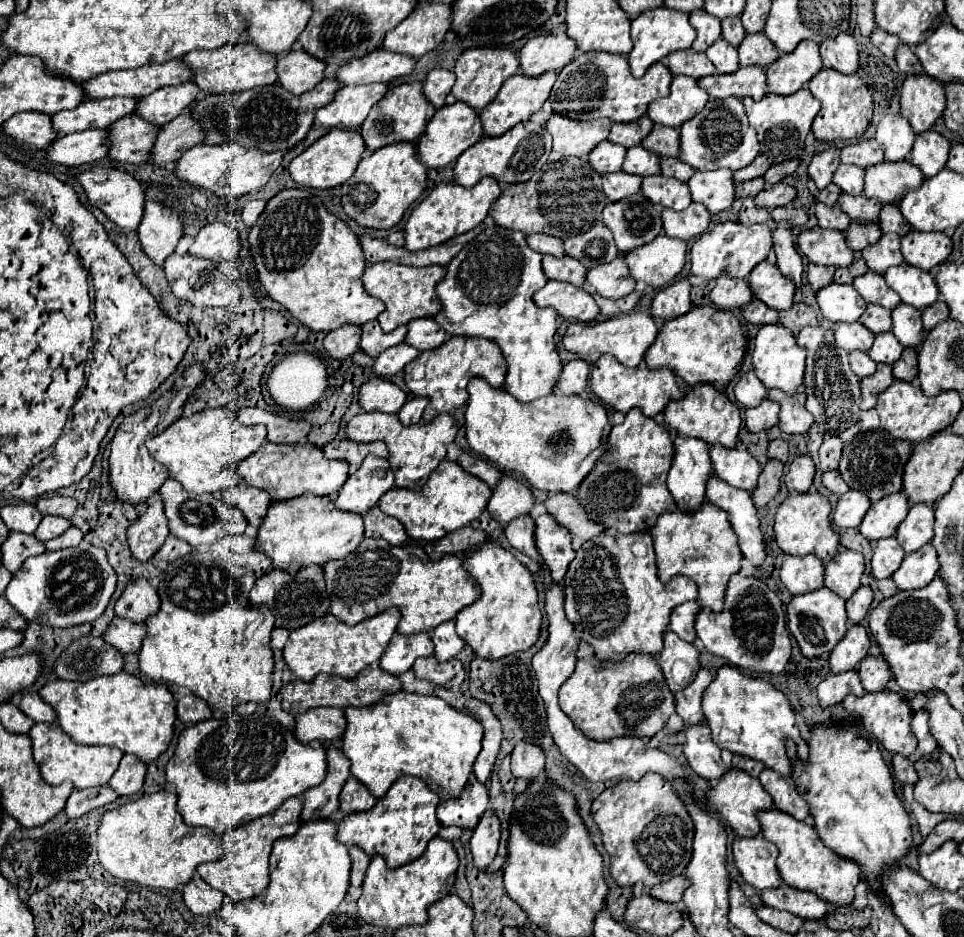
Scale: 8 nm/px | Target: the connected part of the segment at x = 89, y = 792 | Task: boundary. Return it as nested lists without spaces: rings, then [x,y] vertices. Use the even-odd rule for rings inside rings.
[[[103,785],[103,787],[91,787],[91,789],[81,789],[81,791],[73,791],[71,797],[67,799],[67,805],[65,805],[65,813],[67,817],[71,819],[77,819],[105,803],[111,803],[115,801],[119,795],[117,791],[113,791],[109,785]]]

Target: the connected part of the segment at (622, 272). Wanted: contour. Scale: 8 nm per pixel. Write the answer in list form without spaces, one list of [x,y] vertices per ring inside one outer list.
[[[623,257],[613,259],[611,263],[605,263],[601,267],[595,267],[587,273],[587,283],[593,285],[595,293],[607,299],[621,299],[627,297],[637,281],[631,277],[629,267]]]

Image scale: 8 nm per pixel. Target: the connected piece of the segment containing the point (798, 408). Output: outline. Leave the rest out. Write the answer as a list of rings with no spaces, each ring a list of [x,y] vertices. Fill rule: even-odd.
[[[769,391],[769,395],[775,403],[781,405],[779,415],[779,429],[783,433],[807,433],[813,425],[813,415],[805,409],[805,393],[799,395],[785,395],[783,391]]]

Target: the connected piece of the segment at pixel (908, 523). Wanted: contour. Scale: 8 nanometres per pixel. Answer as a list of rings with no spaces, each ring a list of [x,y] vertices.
[[[925,503],[913,505],[895,537],[907,555],[919,551],[933,539],[933,509]]]

